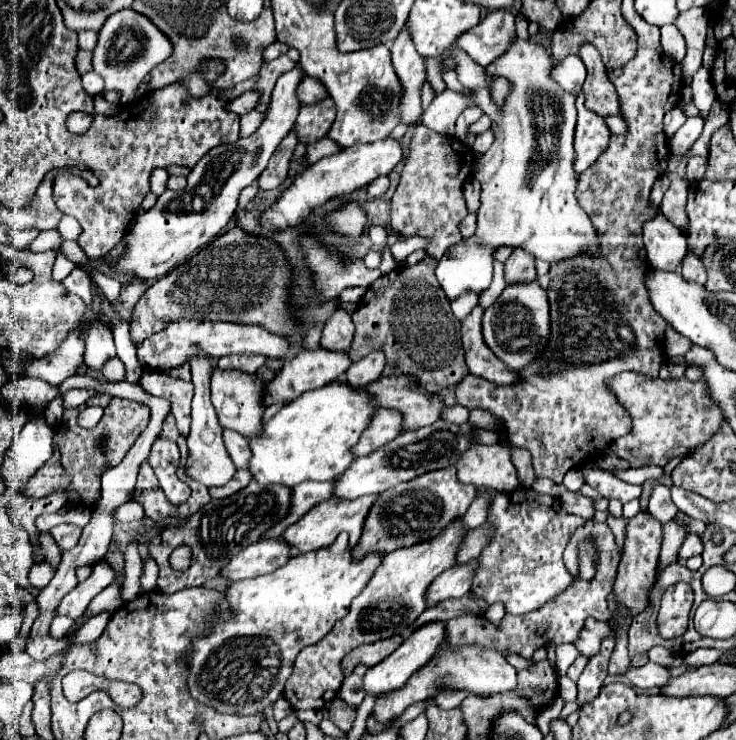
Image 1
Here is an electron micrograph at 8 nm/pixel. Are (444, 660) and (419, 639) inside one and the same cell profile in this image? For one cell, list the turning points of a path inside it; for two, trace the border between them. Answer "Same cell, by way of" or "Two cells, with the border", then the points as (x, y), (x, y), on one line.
Two cells, with the border (380, 696), (402, 689), (414, 673), (418, 673), (424, 665), (427, 665), (432, 660), (432, 657), (438, 652), (440, 645), (446, 641)

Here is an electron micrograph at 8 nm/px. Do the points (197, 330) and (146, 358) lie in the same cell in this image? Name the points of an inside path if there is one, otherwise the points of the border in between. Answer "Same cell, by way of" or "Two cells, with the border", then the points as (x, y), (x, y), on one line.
Same cell, by way of (190, 335), (182, 352)

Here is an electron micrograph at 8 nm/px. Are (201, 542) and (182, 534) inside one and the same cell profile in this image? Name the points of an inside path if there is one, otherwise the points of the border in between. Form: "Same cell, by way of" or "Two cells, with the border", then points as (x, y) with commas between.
Same cell, by way of (192, 539)

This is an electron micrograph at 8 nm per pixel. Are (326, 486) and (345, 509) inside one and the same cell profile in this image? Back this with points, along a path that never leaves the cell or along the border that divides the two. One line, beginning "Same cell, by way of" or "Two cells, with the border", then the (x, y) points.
Two cells, with the border (282, 536), (282, 533), (290, 525), (296, 523), (312, 507), (327, 501), (333, 496)

